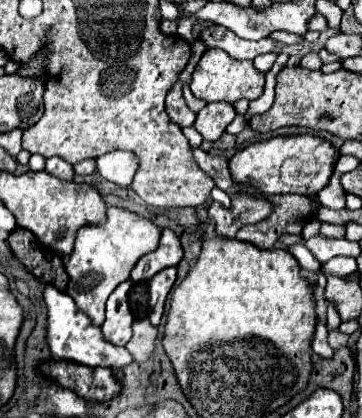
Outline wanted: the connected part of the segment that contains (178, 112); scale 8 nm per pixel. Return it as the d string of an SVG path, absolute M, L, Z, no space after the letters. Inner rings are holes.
M192 42L192 56L186 64L186 68L182 70L182 74L178 76L178 80L174 82L174 86L170 88L168 96L166 96L166 112L170 116L170 120L174 124L178 124L180 128L186 128L186 126L192 126L194 120L196 120L196 114L188 110L184 98L182 98L182 88L190 82L190 76L198 64L198 60L202 58L202 54L206 52L206 46L202 42Z

